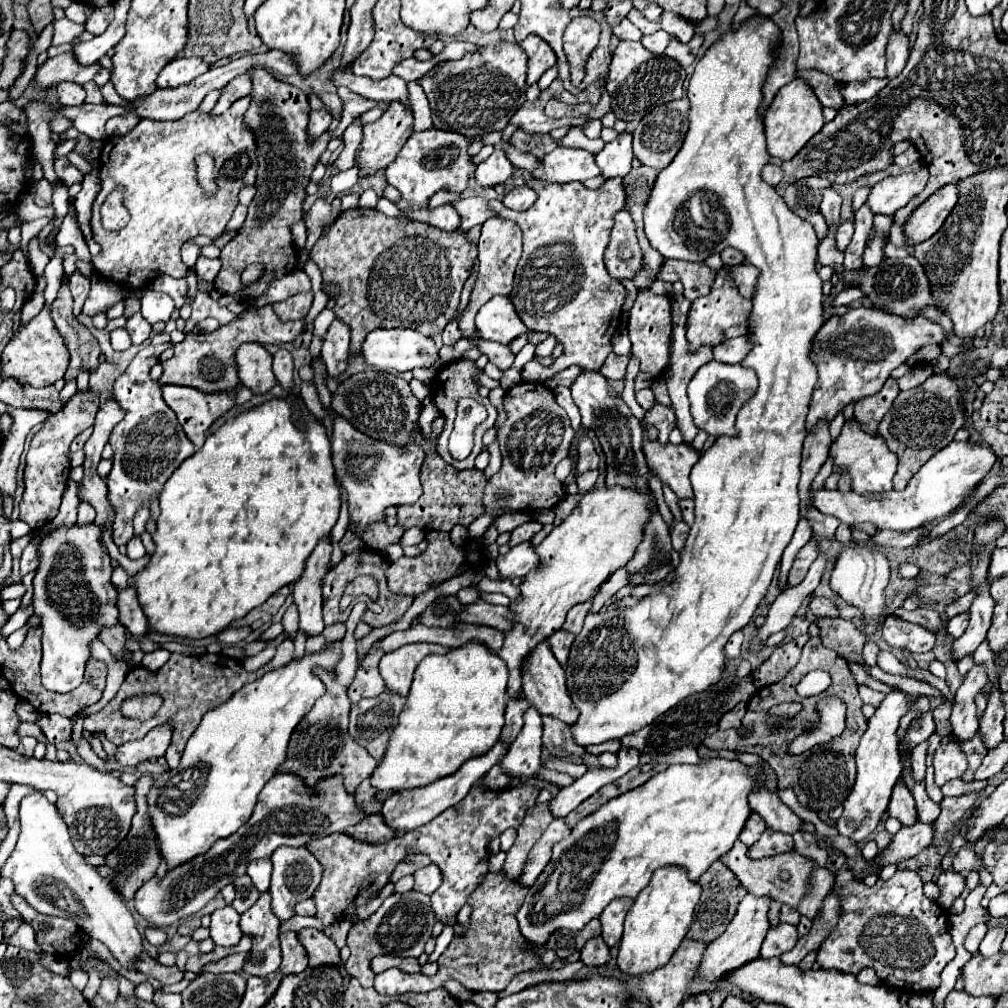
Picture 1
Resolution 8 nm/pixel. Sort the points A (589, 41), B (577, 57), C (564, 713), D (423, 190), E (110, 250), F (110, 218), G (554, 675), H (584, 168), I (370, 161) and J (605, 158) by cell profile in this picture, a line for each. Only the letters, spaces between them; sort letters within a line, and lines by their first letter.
A B
C G
D
E
F
H
I
J

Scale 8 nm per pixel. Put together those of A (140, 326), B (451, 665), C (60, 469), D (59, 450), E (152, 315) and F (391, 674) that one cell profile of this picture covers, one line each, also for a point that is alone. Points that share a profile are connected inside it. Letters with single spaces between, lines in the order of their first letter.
A
B
C D
E
F

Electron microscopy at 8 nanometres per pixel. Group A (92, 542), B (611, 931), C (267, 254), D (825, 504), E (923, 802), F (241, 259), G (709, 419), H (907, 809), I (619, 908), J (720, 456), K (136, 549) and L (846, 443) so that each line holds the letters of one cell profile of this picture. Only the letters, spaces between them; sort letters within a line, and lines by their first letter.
A
B I
C F
D
E
G
H
J
K
L

